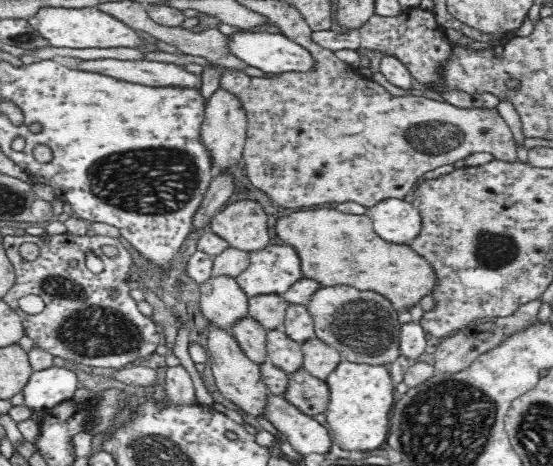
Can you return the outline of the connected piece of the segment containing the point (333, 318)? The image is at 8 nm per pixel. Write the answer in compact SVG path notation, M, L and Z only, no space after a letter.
M340 284L321 286L306 306L314 322L315 336L336 349L341 360L382 365L394 362L401 355L398 310L383 295Z

